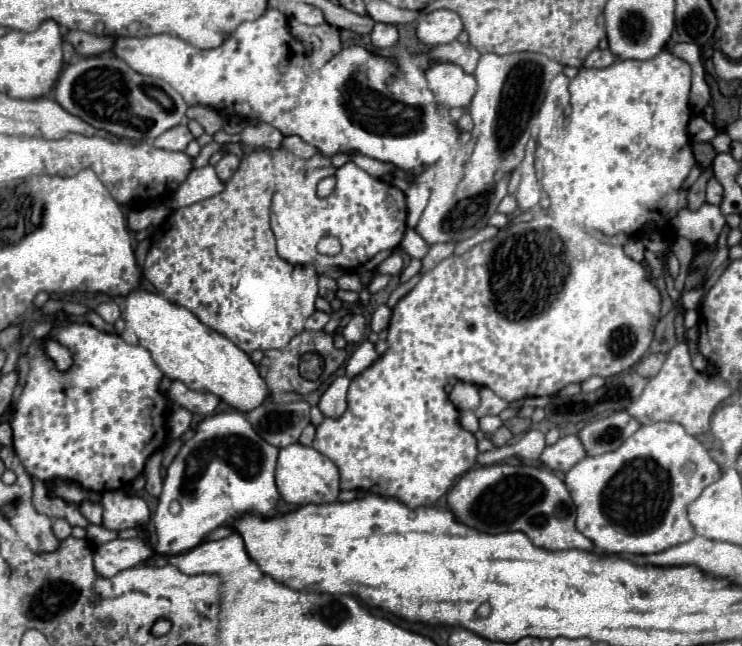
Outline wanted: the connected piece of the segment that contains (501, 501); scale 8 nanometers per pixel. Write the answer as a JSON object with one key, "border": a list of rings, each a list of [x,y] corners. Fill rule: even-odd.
{"border":[[[492,464],[468,470],[448,492],[450,510],[460,522],[480,532],[520,530],[544,550],[594,550],[594,544],[574,528],[576,508],[564,482],[542,466]]]}

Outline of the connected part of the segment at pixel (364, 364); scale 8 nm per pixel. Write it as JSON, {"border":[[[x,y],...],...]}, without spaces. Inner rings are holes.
{"border":[[[364,340],[364,342],[358,346],[358,350],[350,356],[350,360],[348,360],[348,364],[346,364],[346,376],[348,376],[348,378],[358,376],[358,374],[364,372],[368,366],[372,366],[376,360],[378,360],[378,354],[376,354],[374,344],[368,342],[368,340]]]}

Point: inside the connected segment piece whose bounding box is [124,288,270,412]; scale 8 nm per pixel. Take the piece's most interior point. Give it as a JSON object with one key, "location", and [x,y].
{"location":[184,349]}

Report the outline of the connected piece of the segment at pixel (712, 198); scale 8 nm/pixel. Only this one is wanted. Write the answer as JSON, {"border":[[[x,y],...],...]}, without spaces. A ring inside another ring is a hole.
{"border":[[[710,178],[708,186],[706,186],[706,202],[708,204],[720,204],[720,198],[722,198],[722,186],[718,184],[718,180]]]}

